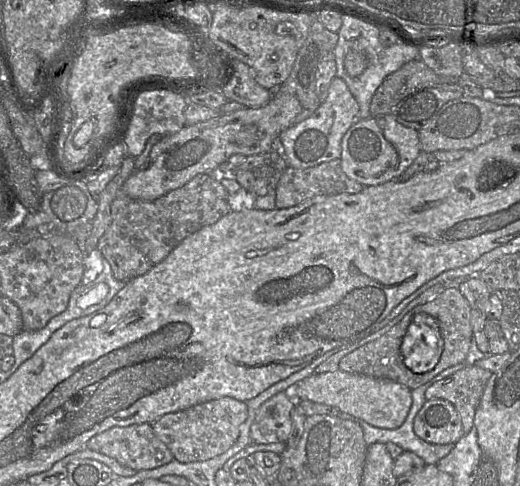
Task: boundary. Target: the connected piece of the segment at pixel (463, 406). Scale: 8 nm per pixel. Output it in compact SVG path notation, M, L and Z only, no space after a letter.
M468 365L452 375L437 381L425 392L426 400L445 399L458 411L464 433L474 422L476 409L493 372L476 365Z

